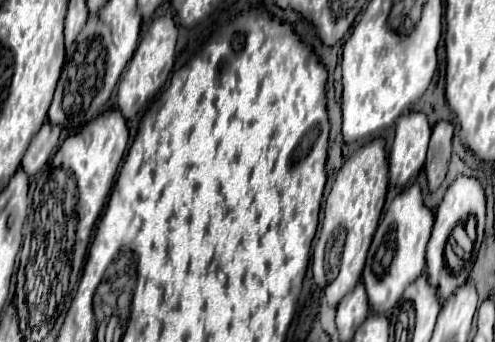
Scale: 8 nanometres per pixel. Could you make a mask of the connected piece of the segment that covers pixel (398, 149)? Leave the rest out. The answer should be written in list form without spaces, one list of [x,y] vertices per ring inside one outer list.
[[[412,111],[396,121],[396,135],[390,151],[390,185],[406,187],[424,167],[430,139],[430,125],[422,111]]]

